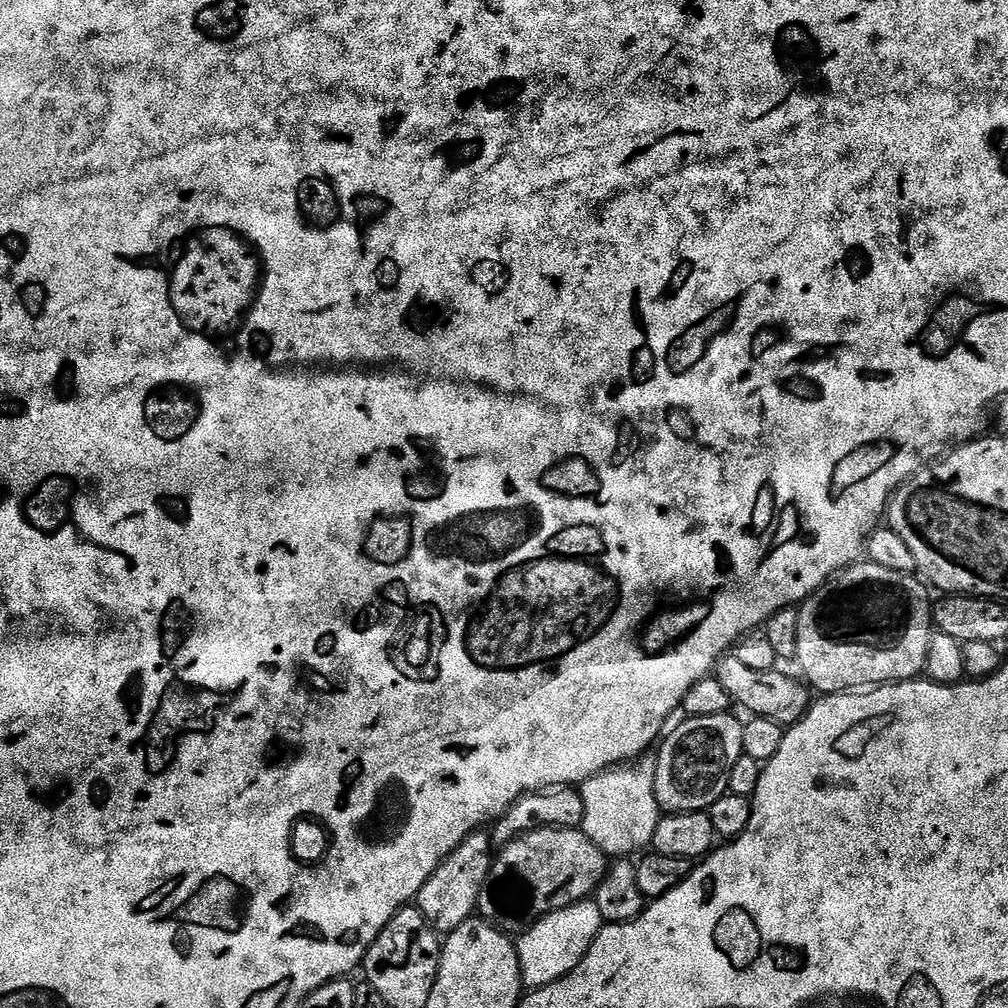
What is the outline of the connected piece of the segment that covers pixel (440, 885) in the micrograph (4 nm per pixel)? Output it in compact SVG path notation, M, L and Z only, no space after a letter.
M484 830L471 832L460 845L430 874L426 886L416 895L414 907L428 919L428 925L437 933L447 934L458 930L462 922L473 919L477 911L482 886L492 868L494 845Z

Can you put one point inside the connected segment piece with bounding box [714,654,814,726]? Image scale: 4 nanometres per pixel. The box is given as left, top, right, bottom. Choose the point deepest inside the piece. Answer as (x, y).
(774, 697)

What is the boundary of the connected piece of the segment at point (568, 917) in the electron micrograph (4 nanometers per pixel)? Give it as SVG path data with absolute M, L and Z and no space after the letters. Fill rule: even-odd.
M589 898L546 914L537 924L519 933L515 946L520 959L520 979L523 987L528 990L545 988L561 980L563 976L570 976L578 962L586 958L594 938L598 938L604 925L595 899Z

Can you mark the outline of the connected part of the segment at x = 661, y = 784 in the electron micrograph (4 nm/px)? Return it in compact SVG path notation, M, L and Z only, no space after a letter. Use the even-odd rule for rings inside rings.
M723 712L710 718L681 719L681 724L663 737L659 745L660 753L654 756L656 777L654 794L664 814L677 812L707 812L718 798L729 795L728 775L734 762L744 755L741 721L736 721L732 714Z

